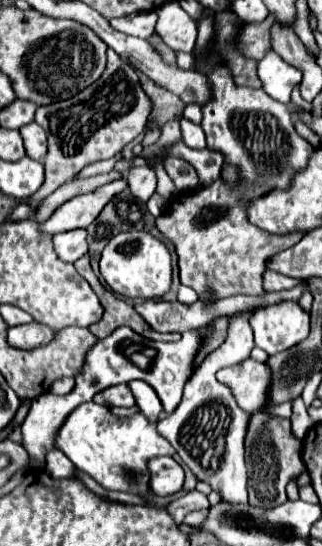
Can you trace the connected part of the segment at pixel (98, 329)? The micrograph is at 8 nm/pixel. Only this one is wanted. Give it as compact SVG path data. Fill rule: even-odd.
M89 253L83 255L79 261L75 261L75 269L89 281L89 285L93 287L93 291L97 293L105 313L103 313L103 319L93 323L89 329L91 333L97 337L97 339L103 339L107 335L111 335L115 331L115 327L121 327L121 325L127 325L131 327L133 331L137 331L139 335L147 337L147 339L155 339L155 341L177 341L179 335L165 335L165 333L157 333L153 331L145 321L143 317L133 309L133 305L129 305L127 301L115 297L113 291L109 291L101 281L99 277L95 275L95 271L91 269L91 257Z

